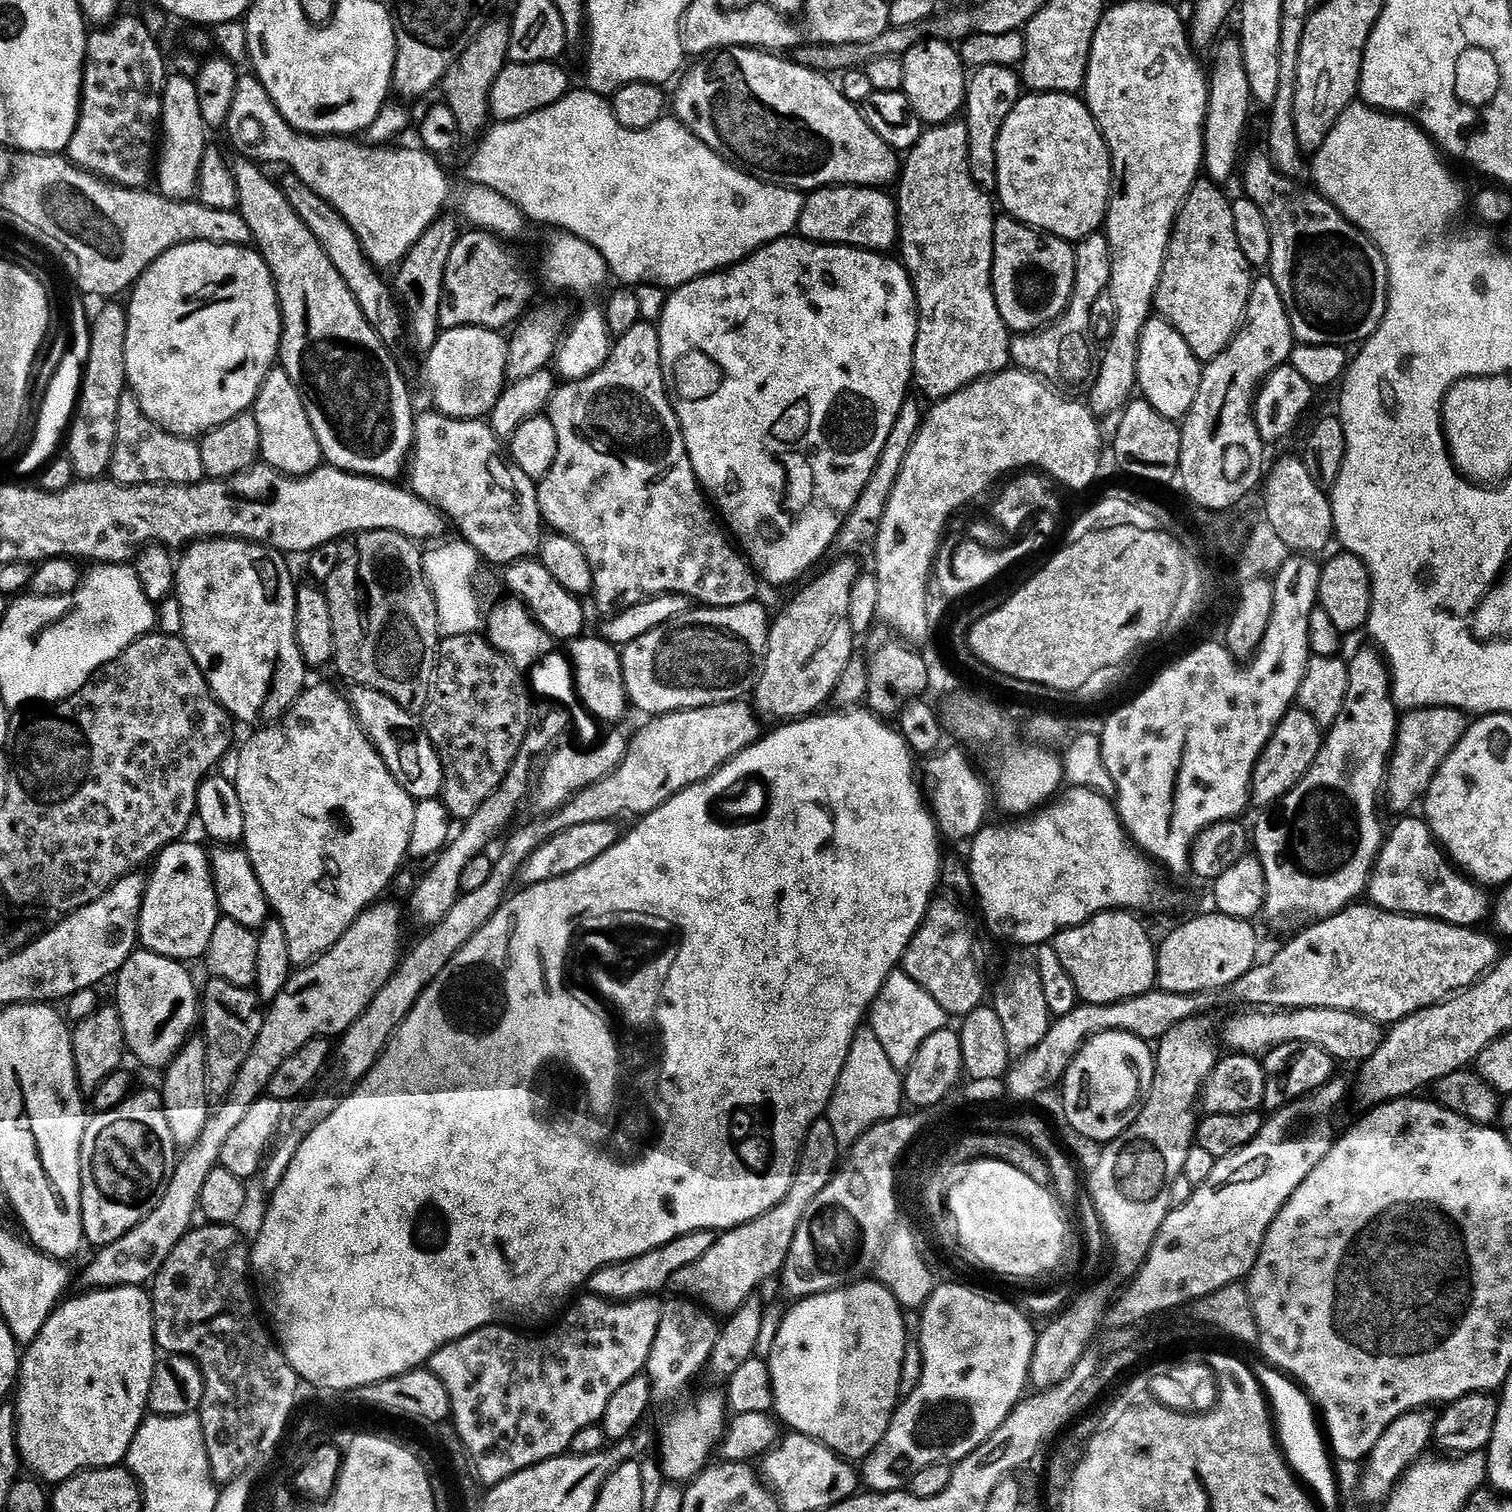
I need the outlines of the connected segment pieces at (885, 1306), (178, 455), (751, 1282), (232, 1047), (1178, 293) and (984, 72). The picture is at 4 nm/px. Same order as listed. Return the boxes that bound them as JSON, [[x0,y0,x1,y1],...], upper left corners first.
[[767,1279,908,1462],[107,394,206,484],[668,1118,840,1316],[202,979,265,1093],[1154,178,1254,362],[962,66,1022,190]]

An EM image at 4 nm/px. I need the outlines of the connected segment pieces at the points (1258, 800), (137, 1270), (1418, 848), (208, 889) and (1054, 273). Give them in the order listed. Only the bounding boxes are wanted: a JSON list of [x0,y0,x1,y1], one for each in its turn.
[[1250,706,1322,810],[95,1174,205,1287],[1366,818,1490,928],[139,840,222,960],[992,214,1076,334]]

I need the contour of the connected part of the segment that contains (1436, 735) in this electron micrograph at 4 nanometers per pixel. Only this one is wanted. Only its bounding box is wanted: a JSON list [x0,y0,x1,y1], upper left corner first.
[1386,708,1466,814]

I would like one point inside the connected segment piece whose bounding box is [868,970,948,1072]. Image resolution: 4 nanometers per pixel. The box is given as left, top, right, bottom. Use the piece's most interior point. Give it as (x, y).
(902, 1016)

